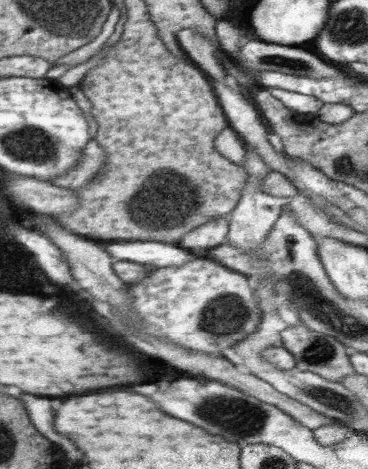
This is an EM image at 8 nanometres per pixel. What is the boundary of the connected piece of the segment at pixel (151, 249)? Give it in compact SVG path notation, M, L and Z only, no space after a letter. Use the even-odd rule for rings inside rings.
M121 241L121 243L107 243L105 251L121 261L131 263L147 263L155 267L179 267L195 257L189 255L185 249L169 245L169 243L153 243L153 241Z

